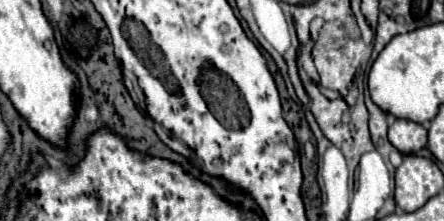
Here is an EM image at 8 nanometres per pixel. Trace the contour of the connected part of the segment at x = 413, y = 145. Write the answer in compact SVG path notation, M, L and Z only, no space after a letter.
M395 120L389 126L389 142L403 154L419 152L427 146L427 130L411 120Z

